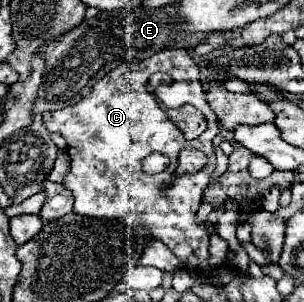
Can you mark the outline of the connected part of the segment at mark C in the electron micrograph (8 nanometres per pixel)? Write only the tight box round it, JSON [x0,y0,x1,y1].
[42,47,220,275]

